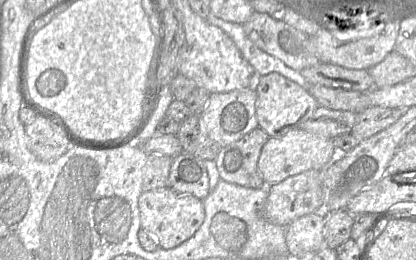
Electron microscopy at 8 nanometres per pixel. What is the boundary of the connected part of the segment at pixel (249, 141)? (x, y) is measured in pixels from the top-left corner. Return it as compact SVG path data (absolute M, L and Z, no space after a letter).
M257 127L240 140L221 147L214 160L220 180L248 188L267 186L258 169L258 159L269 138L266 131Z

